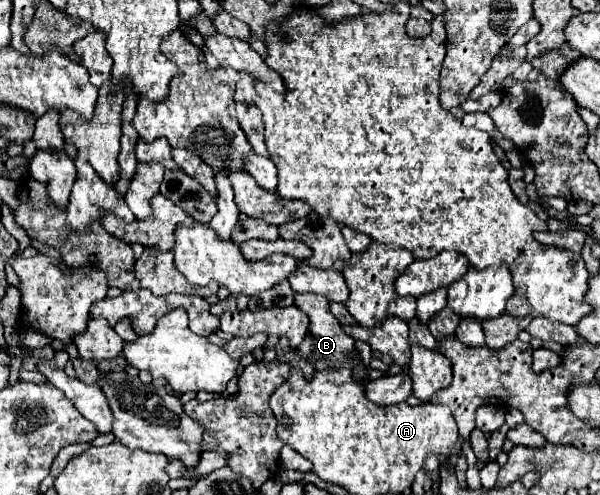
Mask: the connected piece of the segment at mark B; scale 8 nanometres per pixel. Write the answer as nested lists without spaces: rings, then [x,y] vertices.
[[[300,293],[300,295],[294,297],[294,305],[300,307],[300,309],[310,317],[308,333],[306,333],[302,345],[298,347],[300,355],[304,355],[304,357],[314,365],[314,369],[342,367],[342,365],[346,363],[348,353],[350,353],[350,351],[356,351],[356,347],[354,347],[354,339],[342,331],[342,325],[340,325],[338,319],[330,313],[330,303],[328,303],[328,299],[324,299],[324,295],[316,295],[316,293]]]

